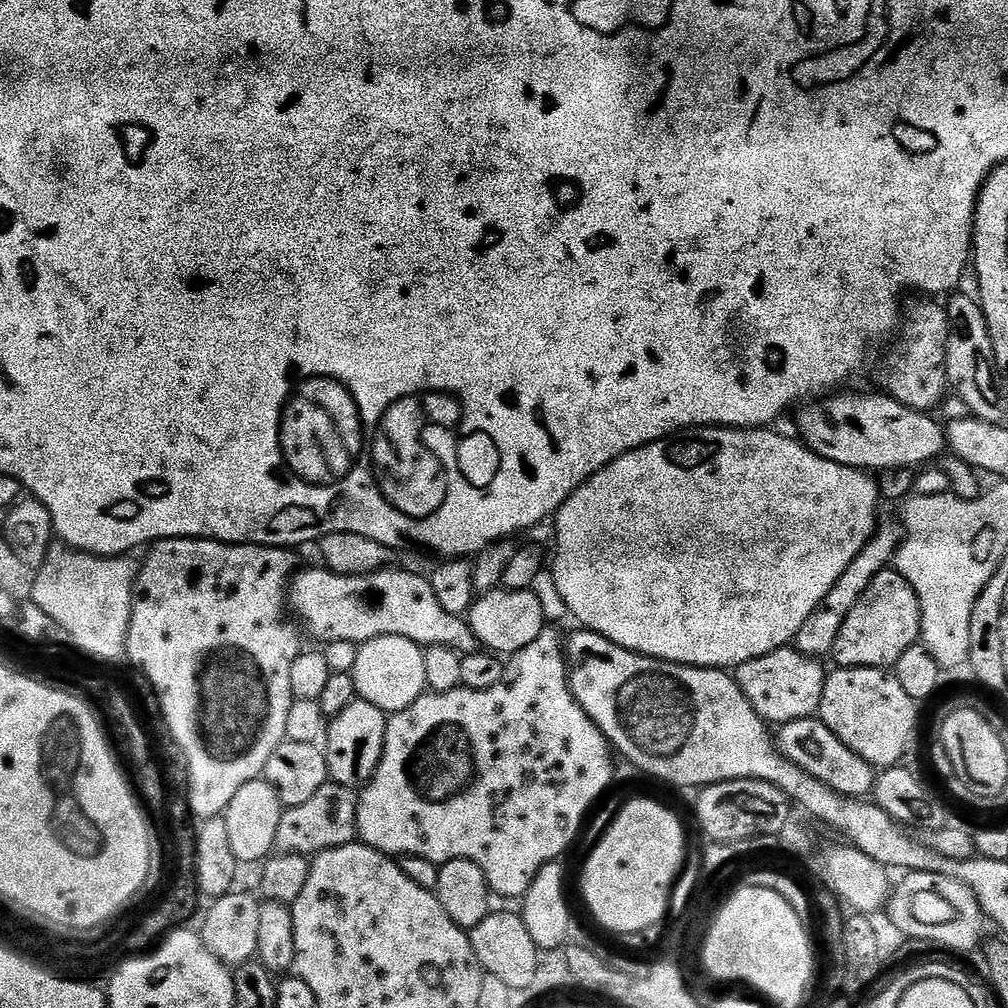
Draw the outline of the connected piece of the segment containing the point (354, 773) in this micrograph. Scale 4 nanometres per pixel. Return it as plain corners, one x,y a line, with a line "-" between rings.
359,698
352,700
346,710
329,719
328,734
322,747
324,757
328,760
331,783
360,790
372,781
382,758
389,719
389,713

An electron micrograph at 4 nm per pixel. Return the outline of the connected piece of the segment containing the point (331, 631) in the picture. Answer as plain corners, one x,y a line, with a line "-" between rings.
323,566
308,568
305,572
297,571
290,585
291,611
300,615
299,623
303,631
320,640
321,645
330,642
354,642
361,645
374,638
397,636
410,638
410,642
419,644
423,649
446,646
461,654
477,651
478,641
470,630
467,619
464,616
446,614
446,610
442,610
438,598
434,595
431,579
427,575
419,576
416,572
407,572
404,568
396,567
380,568
377,572
361,576
343,576

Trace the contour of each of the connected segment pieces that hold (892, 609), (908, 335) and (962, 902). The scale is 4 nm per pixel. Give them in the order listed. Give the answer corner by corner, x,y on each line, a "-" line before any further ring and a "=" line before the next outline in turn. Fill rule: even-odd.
895,570
879,572
866,586
866,594
858,598
854,610
842,622
842,630
838,630
838,642
834,642
830,653
833,665
842,668
882,668
895,669
898,658
906,654
915,644
921,643
920,627
922,614
918,594
=
916,298
912,305
907,305
902,316
902,332
904,328
904,345
888,360
888,369
884,372
883,391
898,402
910,406
919,412
928,412
949,391
948,372
946,366
946,342
948,341
948,310
943,303
932,298
=
910,872
903,877
905,880
900,885
895,885
890,899
886,905
886,911
894,923
904,929
908,938
916,940
933,940
952,952
972,952
980,944
984,936
984,924
986,917
975,894
957,879
948,878
942,874
930,874
929,872

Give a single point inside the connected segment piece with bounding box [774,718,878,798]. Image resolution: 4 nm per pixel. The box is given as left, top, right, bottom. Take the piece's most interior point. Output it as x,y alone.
808,743

